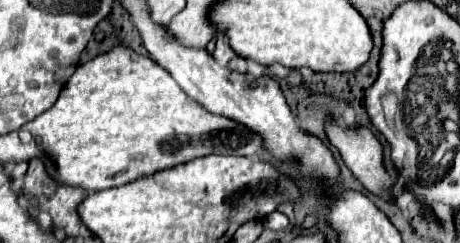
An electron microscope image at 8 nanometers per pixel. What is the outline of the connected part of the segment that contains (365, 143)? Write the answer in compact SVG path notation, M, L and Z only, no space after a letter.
M336 120L326 124L326 132L330 144L340 150L344 164L364 184L364 188L372 194L390 198L394 180L382 166L382 144L376 140L376 136L372 136L368 128L356 128L354 132L348 132L340 128Z

